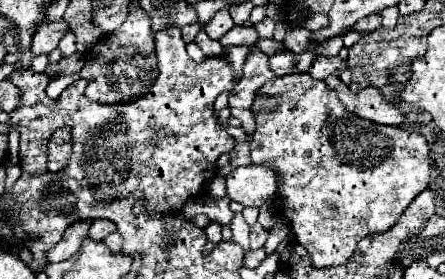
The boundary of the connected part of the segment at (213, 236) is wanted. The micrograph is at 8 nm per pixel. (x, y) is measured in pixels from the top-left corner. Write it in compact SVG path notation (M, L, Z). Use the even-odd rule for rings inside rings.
M212 222L208 228L206 228L206 236L208 236L208 244L204 246L204 250L202 250L202 256L208 256L210 252L212 252L212 248L222 240L222 226L220 224L216 224L216 222Z

